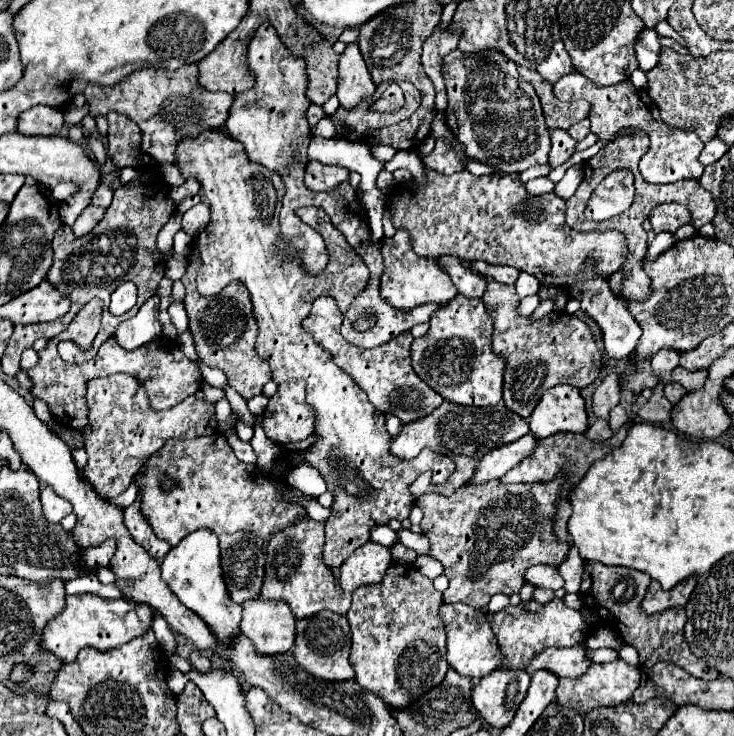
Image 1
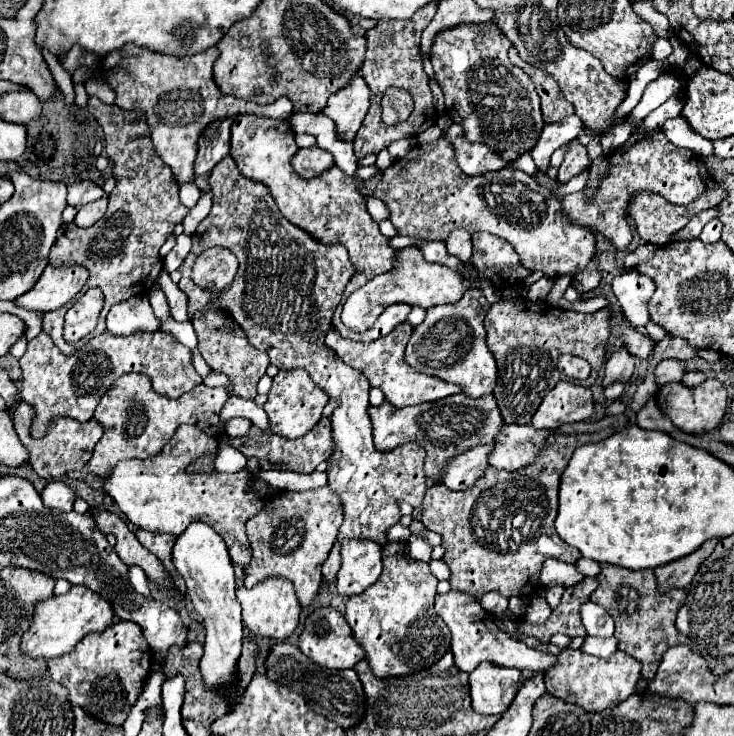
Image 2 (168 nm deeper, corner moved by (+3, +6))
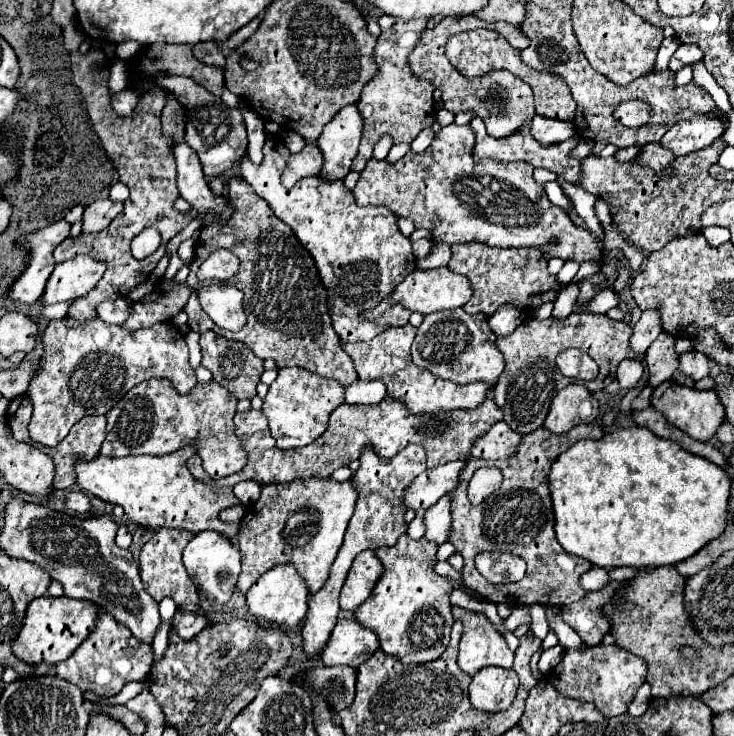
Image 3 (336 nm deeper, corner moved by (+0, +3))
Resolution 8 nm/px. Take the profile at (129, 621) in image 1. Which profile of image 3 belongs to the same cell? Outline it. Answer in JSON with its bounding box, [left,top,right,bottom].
[11,597,99,663]

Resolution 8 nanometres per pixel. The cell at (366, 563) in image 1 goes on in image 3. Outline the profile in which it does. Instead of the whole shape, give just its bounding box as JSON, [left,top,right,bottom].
[339,551,383,613]

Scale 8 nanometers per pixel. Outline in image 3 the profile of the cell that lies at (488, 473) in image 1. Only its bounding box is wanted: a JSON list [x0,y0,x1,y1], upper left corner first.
[403,461,465,513]

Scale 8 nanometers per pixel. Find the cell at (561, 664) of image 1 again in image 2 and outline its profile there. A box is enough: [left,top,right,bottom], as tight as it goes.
[434,590,558,672]

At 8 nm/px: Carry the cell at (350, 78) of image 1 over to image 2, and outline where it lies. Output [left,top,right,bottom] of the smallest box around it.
[322,74,370,140]

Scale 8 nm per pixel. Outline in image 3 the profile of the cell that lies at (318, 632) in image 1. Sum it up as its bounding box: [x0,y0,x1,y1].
[321,619,379,669]

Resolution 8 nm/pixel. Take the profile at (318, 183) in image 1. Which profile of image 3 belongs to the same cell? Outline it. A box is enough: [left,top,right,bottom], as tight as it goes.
[283,145,323,187]

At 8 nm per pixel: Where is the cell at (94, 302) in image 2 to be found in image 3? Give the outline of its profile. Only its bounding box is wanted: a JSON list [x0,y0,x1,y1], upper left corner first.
[27,317,197,447]

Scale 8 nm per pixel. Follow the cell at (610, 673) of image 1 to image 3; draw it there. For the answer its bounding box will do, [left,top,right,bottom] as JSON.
[547,643,647,717]

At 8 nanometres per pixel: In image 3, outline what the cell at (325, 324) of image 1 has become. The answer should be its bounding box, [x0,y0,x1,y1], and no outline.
[343,323,493,413]

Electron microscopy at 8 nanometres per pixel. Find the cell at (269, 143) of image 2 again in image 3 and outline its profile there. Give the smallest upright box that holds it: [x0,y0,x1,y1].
[241,135,417,341]

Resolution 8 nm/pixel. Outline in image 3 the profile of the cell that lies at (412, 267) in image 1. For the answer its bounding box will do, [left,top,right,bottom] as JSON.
[363,267,473,319]

